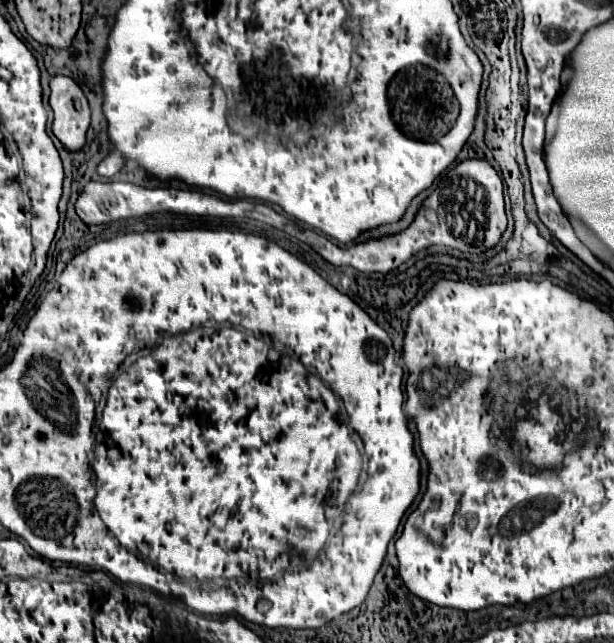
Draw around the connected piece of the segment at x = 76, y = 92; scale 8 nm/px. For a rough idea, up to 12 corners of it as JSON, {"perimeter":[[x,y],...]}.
{"perimeter":[[69,76],[49,80],[53,134],[69,150],[85,146],[89,104]]}

